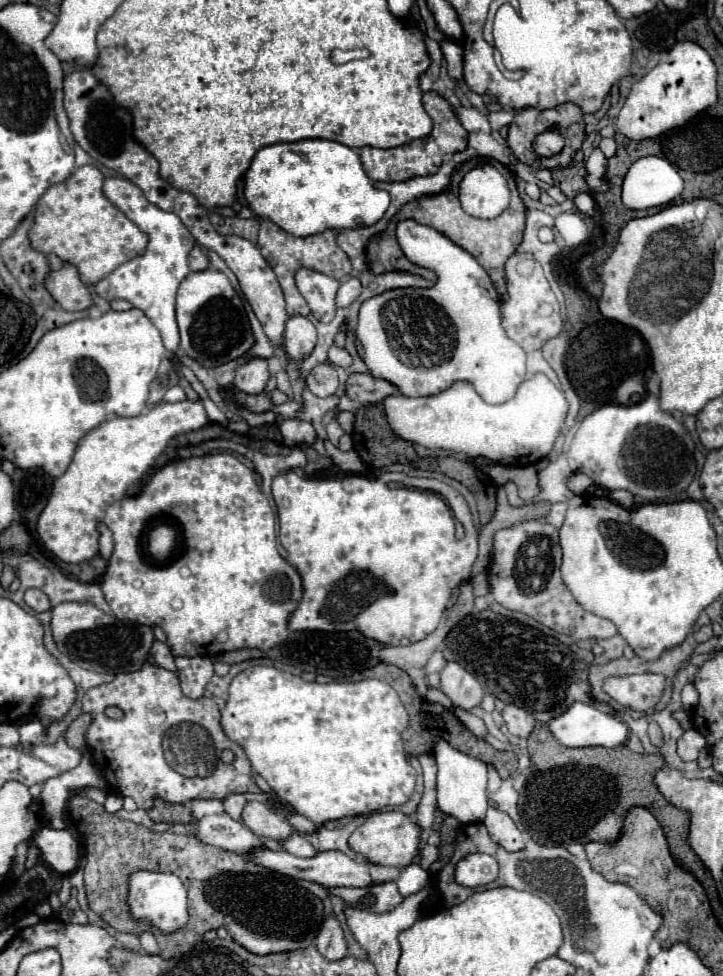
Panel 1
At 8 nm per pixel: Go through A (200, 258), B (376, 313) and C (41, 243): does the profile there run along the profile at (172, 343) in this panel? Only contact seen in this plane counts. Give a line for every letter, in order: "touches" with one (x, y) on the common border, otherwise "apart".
A: touches (188, 257)
B: apart
C: touches (129, 220)

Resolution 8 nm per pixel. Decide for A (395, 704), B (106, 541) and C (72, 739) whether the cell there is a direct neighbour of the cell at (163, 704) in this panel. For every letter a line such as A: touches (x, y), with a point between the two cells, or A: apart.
A: touches (235, 742)
B: apart
C: touches (86, 728)

